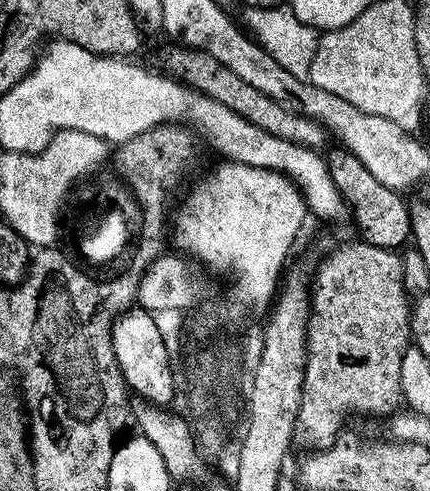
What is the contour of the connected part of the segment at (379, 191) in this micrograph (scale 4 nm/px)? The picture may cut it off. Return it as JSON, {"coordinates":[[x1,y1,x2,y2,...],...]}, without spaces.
{"coordinates":[[335,148,326,154,328,170,332,174,334,184,338,192,344,197,345,203,350,207,350,218,356,221,356,226,361,230,363,241,381,246,387,250,400,248,403,242,409,241,412,229,410,228,410,216,408,215,409,203,403,202,397,191,386,188,373,174,366,169,366,164,358,160,350,151,343,148]]}

